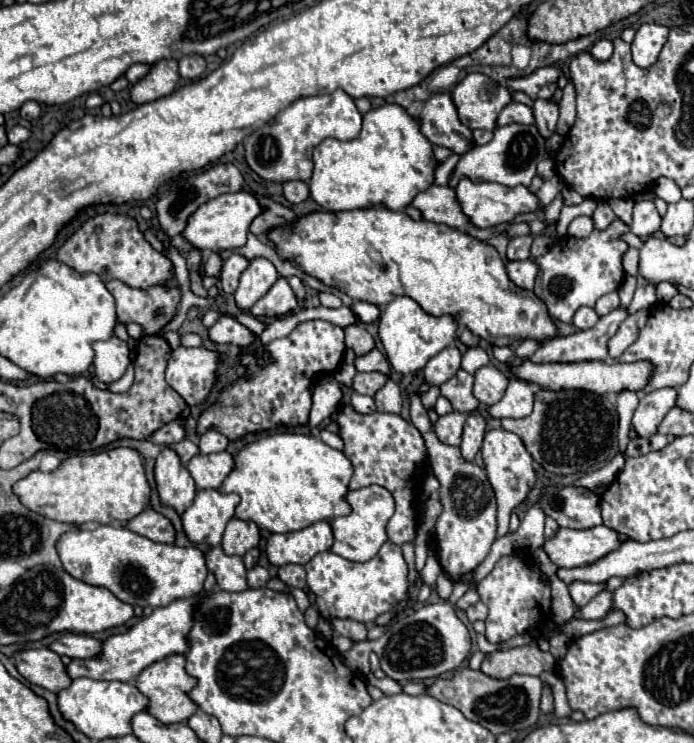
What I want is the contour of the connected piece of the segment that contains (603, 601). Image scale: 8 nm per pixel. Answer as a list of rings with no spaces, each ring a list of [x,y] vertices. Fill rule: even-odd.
[[[604,590],[598,596],[594,596],[586,606],[578,608],[574,612],[574,618],[580,618],[580,620],[598,620],[598,618],[606,616],[610,606],[612,606],[612,592]]]

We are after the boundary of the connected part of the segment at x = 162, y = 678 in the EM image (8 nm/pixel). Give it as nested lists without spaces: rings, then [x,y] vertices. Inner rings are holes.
[[[174,654],[154,662],[146,670],[142,670],[136,678],[136,688],[148,698],[148,712],[164,724],[186,722],[198,710],[198,706],[188,698],[188,690],[194,688],[196,680],[184,670],[184,664],[186,664],[186,658],[182,654]]]

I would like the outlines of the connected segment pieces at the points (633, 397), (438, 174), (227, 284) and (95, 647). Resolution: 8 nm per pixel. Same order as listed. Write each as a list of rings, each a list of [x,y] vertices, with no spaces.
[[[620,392],[616,396],[616,402],[618,402],[618,414],[620,414],[620,428],[618,428],[618,452],[624,454],[626,450],[626,444],[630,442],[630,420],[632,420],[632,414],[638,406],[638,394],[636,392]]]
[[[457,154],[450,155],[444,162],[442,162],[435,170],[434,184],[445,186],[448,184],[448,180],[454,166],[456,166],[460,156]]]
[[[232,254],[224,264],[222,264],[222,272],[220,272],[220,286],[224,292],[234,294],[234,290],[238,288],[238,278],[240,274],[248,268],[248,260],[240,254]]]
[[[62,634],[48,646],[58,656],[70,658],[92,658],[100,654],[100,640],[86,634]]]

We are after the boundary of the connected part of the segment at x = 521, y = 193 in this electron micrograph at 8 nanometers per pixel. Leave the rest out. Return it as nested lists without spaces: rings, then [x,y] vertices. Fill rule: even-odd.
[[[462,178],[456,186],[456,196],[462,206],[462,212],[470,218],[470,222],[478,228],[492,228],[502,222],[514,220],[518,214],[528,214],[528,212],[540,212],[538,196],[528,190],[528,186],[500,186],[496,182],[470,182],[468,178]]]

